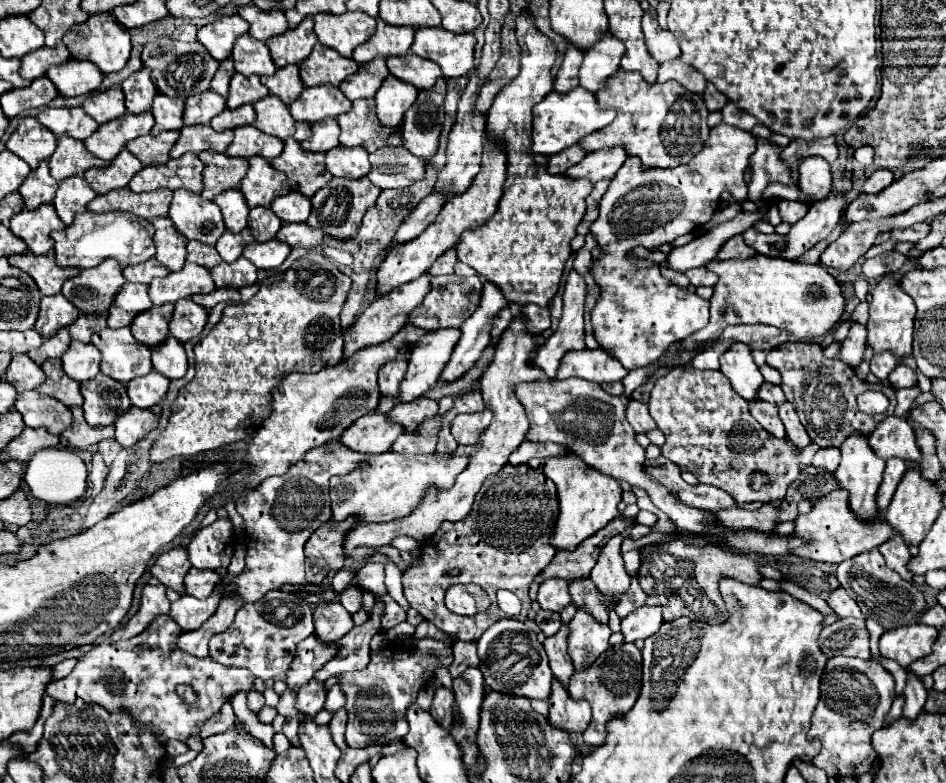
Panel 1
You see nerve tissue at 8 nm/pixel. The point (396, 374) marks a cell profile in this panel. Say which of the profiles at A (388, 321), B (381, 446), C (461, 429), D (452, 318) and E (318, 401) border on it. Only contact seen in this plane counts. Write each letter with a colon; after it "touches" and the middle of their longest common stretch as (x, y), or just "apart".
A: apart
B: apart
C: apart
D: apart
E: touches (381, 367)

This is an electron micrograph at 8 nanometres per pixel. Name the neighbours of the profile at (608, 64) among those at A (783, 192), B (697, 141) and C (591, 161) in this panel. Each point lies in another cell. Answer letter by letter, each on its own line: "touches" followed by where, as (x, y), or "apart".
A: apart
B: touches (606, 80)
C: apart

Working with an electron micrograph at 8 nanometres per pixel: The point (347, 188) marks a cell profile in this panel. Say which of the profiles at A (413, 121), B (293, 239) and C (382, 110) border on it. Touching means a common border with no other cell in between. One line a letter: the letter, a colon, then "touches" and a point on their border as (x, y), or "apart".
A: apart
B: touches (316, 228)
C: apart

